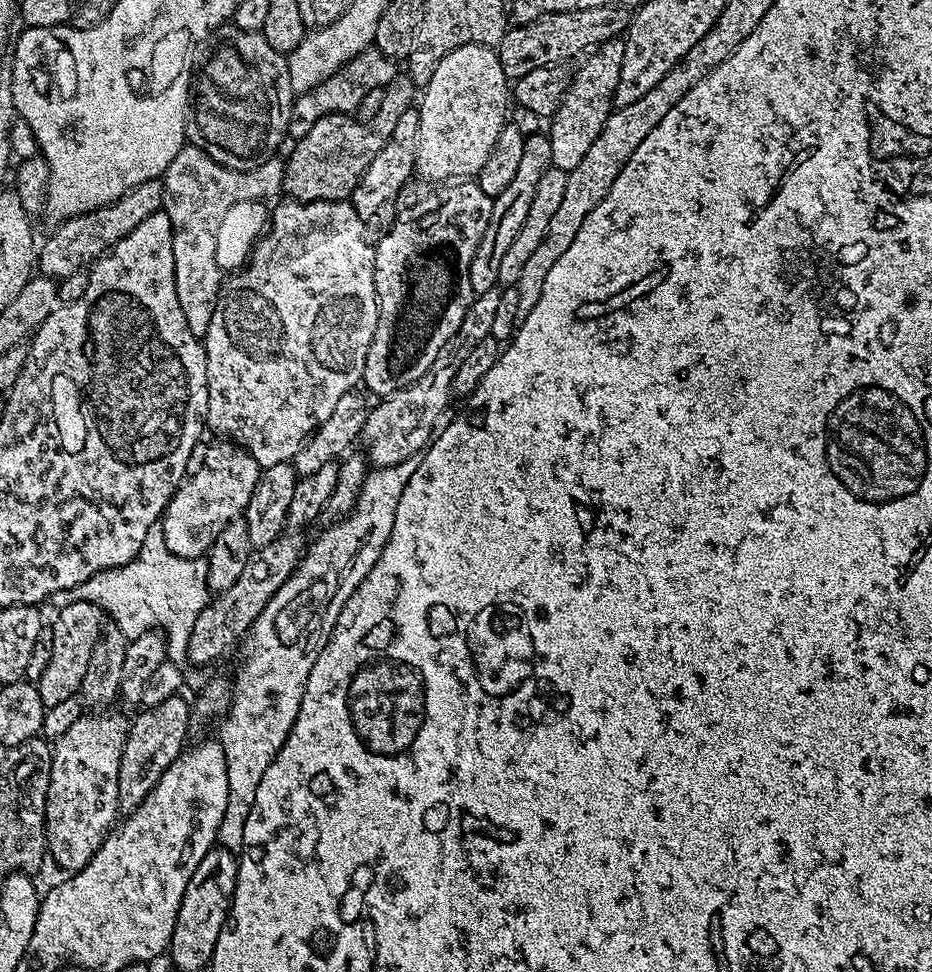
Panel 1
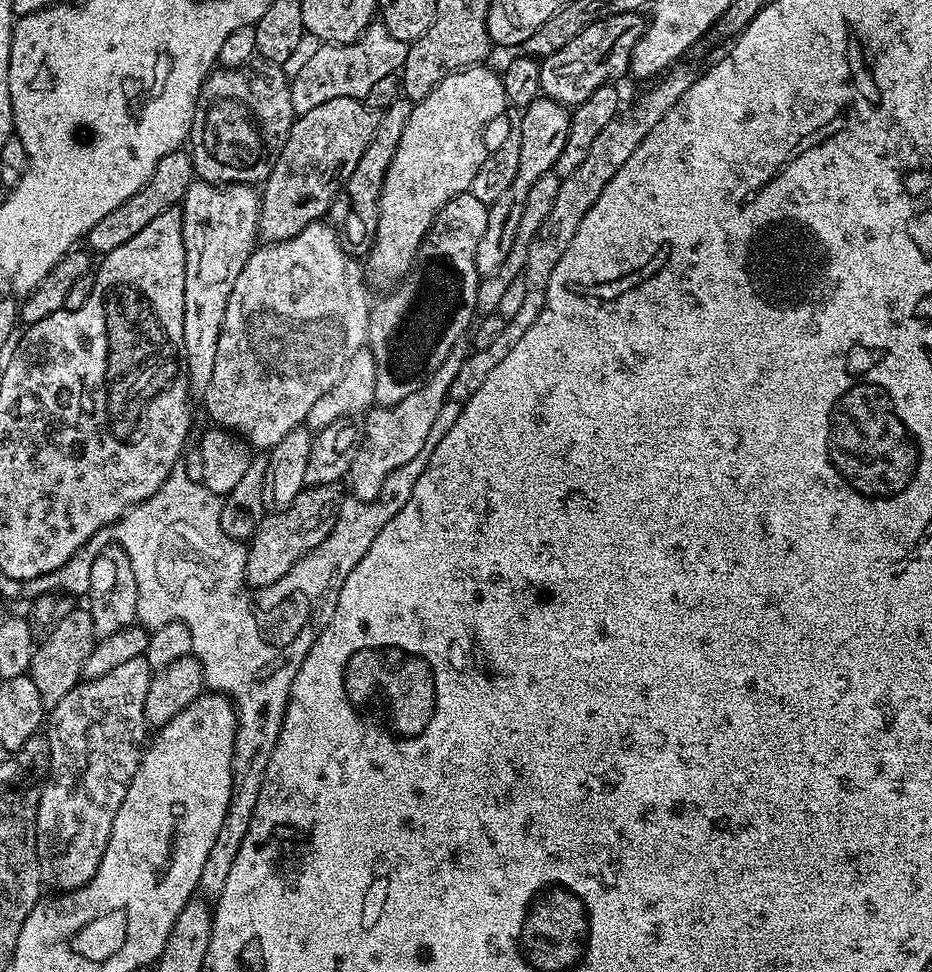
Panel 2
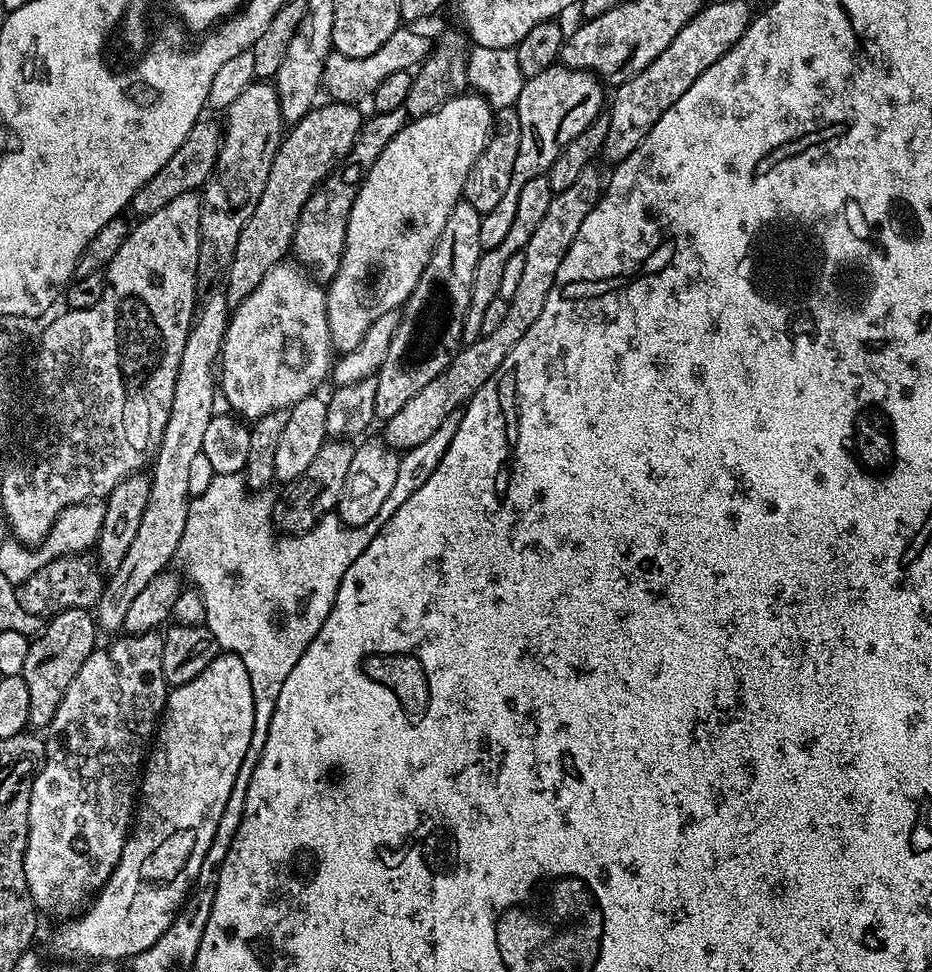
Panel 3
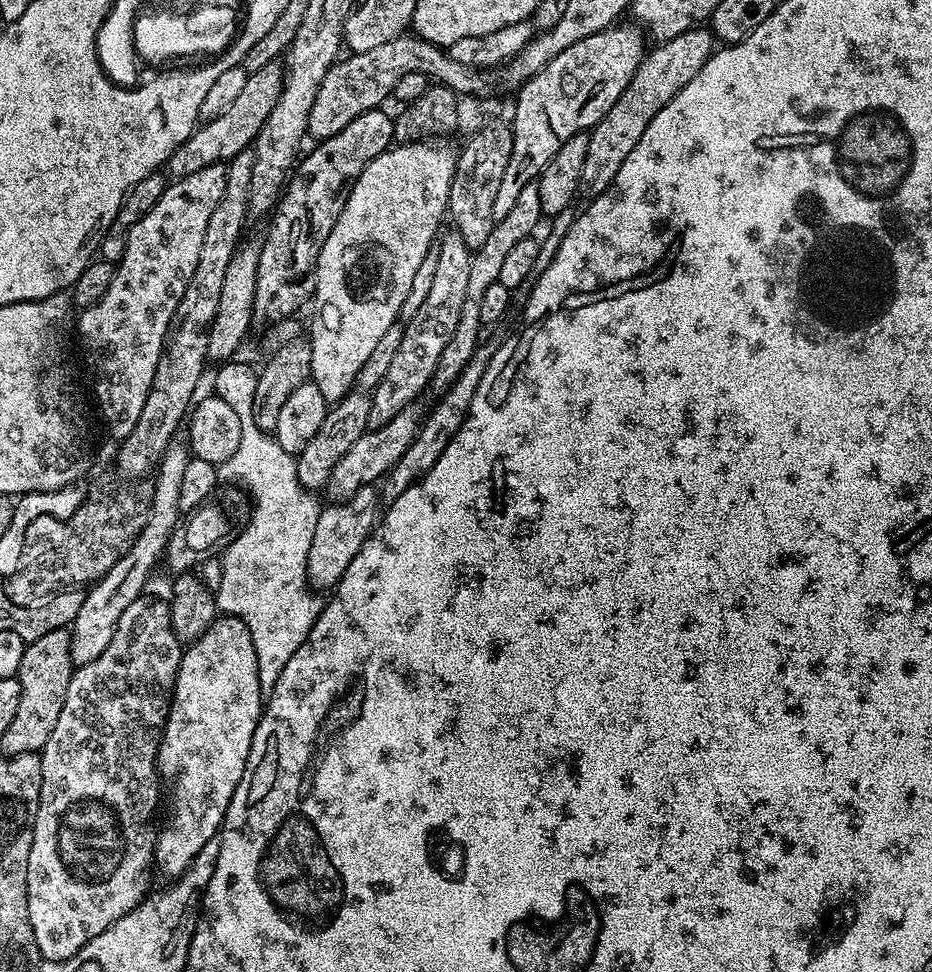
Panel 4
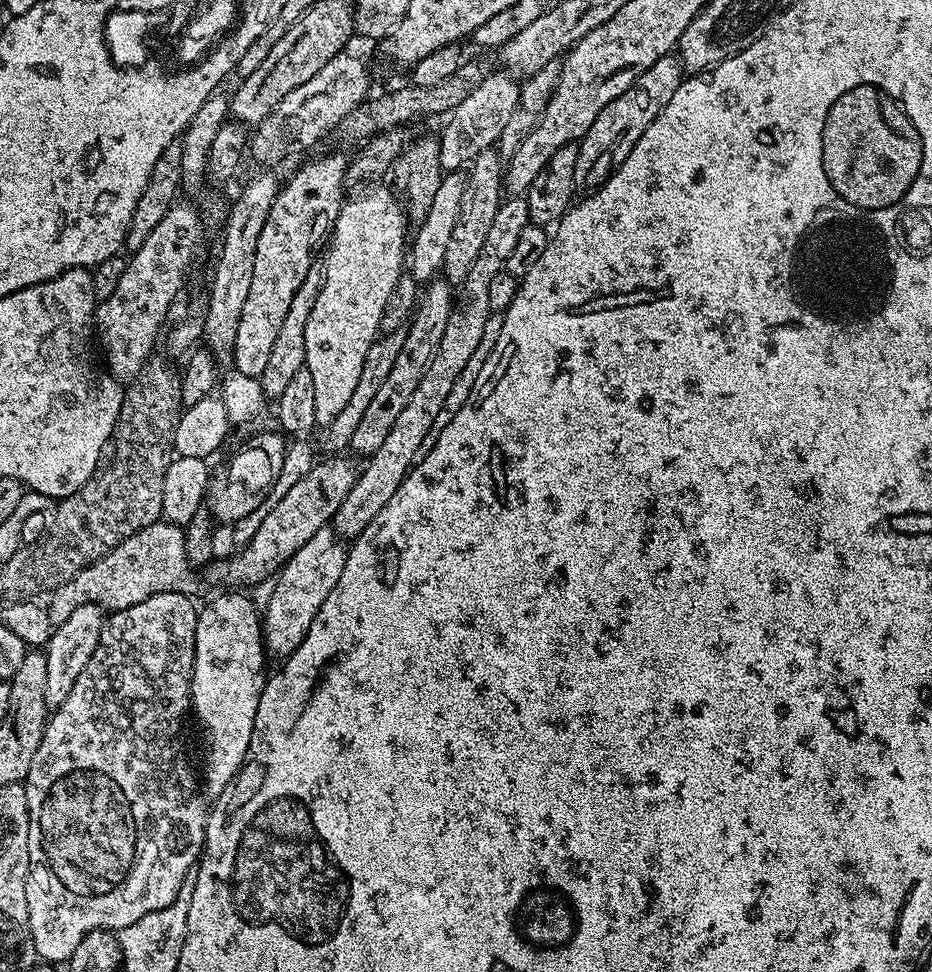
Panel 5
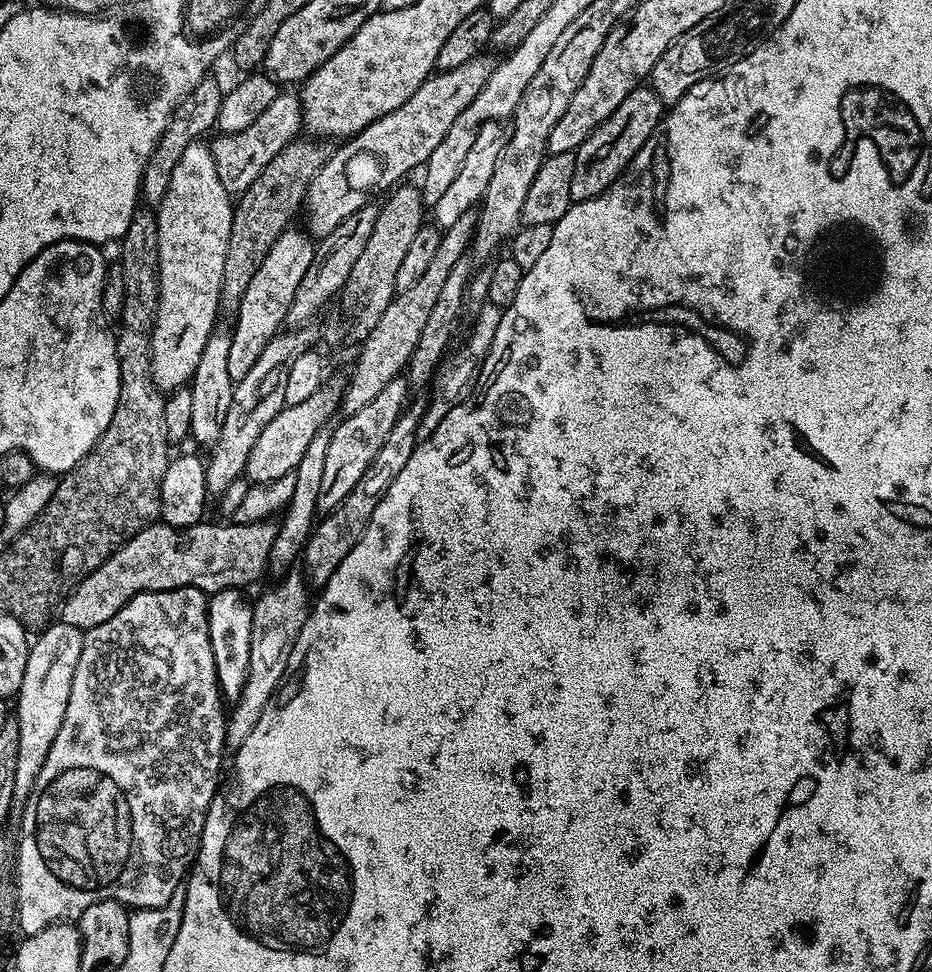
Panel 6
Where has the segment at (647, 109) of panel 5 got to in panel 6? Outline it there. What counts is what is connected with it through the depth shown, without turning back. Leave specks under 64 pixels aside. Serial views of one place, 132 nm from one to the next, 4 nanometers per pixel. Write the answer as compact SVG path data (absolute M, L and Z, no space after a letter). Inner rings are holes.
M641 86L626 94L626 98L622 98L622 106L618 106L618 110L614 110L614 114L606 118L606 122L597 126L574 153L574 178L570 178L573 201L593 200L595 196L606 191L627 168L634 154L638 154L646 141L657 135L665 115L666 105L650 86Z

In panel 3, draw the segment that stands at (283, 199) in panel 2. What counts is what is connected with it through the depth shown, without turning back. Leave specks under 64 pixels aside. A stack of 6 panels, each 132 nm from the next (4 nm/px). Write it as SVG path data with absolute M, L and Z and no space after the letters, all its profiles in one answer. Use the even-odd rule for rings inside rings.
M327 103L312 107L298 123L285 131L280 141L280 149L270 166L270 178L266 178L266 190L262 190L262 198L258 198L254 214L250 214L246 226L242 226L238 246L234 246L232 261L226 269L228 281L222 285L222 291L229 305L238 305L254 294L254 290L258 290L258 282L262 282L262 278L266 278L266 274L270 274L270 270L274 270L274 266L291 253L302 206L306 206L312 191L347 161L350 150L356 145L365 121L356 109L357 105Z

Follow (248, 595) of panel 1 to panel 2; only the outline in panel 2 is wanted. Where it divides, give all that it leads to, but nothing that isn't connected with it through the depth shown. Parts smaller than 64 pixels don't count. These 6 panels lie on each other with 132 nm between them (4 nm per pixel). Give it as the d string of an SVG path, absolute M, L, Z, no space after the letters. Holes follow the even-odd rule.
M340 484L306 486L288 508L277 508L265 515L260 529L247 545L248 556L244 559L244 574L252 588L269 588L327 538L340 513L340 490Z

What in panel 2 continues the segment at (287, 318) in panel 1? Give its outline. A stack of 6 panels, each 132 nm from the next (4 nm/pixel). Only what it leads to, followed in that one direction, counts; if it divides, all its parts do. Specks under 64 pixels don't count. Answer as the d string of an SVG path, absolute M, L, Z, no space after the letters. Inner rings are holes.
M314 222L292 238L286 238L277 244L257 247L246 262L246 266L242 266L242 274L238 282L234 282L234 290L230 290L230 302L226 302L226 314L222 318L222 330L218 334L218 354L214 357L214 374L210 374L210 386L202 397L204 408L212 419L209 421L213 425L236 433L256 450L270 450L278 446L278 442L282 442L282 438L286 438L290 430L301 427L308 419L310 406L314 406L314 402L318 402L318 398L322 398L322 394L326 394L326 390L330 390L330 386L334 386L338 378L342 378L346 362L350 362L351 356L359 348L365 347L370 311L367 287L369 288L369 285L366 283L366 272L361 261L344 247L337 229L331 223Z

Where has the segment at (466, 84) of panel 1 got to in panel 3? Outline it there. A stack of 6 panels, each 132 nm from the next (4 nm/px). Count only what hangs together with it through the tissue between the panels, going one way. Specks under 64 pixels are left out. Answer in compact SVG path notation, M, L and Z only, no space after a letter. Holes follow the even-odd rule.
M475 94L455 96L438 110L409 119L404 128L390 138L390 146L378 154L378 162L370 166L356 190L354 206L348 215L342 262L326 288L326 318L332 347L337 353L353 352L372 323L382 318L382 314L397 311L414 286L418 286L418 278L422 278L422 270L426 270L426 262L430 262L434 246L442 230L446 230L446 218L450 218L450 210L461 203L466 178L488 145L493 128L494 112L485 100Z

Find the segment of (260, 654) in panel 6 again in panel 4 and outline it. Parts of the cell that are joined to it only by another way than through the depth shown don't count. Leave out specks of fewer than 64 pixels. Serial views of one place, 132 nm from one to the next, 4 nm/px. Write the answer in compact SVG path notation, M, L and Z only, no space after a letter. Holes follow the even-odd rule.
M369 486L358 490L350 498L321 507L318 526L314 526L314 542L310 542L308 555L308 583L313 589L335 589L342 574L346 574L346 566L354 562L358 550L362 550L362 546L368 541L378 523L376 496L378 500L377 489Z

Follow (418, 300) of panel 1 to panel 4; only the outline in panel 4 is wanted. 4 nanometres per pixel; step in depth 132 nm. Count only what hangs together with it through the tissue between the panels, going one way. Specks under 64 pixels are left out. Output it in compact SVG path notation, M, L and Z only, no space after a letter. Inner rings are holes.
M448 230L443 236L444 233L438 240L438 267L434 269L434 283L430 285L422 306L418 306L418 314L404 324L402 346L398 346L398 354L394 354L390 370L386 370L386 378L382 378L382 382L371 389L369 428L386 426L386 422L390 422L390 418L399 414L406 405L421 399L420 391L431 385L438 358L442 350L446 350L446 342L450 342L454 326L458 326L462 302L466 302L466 282L470 275L473 249L468 248L466 242L462 242L462 234L454 230Z

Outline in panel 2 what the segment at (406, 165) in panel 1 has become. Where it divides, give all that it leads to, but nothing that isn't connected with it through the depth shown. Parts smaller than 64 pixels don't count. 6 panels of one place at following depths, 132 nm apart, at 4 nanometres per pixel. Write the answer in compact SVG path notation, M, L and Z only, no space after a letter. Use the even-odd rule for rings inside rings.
M397 98L389 108L380 112L378 130L374 130L374 138L370 138L370 146L366 154L362 154L358 166L354 166L354 174L350 174L346 182L346 195L341 194L332 201L331 223L338 229L344 247L357 258L363 257L376 240L380 217L380 195L386 170L390 170L390 162L394 158L394 150L398 150L398 142L402 142L402 130L406 130L406 122L410 122L412 106L413 101Z

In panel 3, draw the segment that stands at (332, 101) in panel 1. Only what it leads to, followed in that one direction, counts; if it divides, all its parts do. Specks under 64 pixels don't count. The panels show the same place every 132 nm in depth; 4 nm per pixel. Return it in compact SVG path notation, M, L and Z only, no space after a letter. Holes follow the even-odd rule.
M410 26L396 28L390 36L373 54L366 58L348 58L340 52L333 51L328 56L324 67L323 87L333 101L337 103L355 103L360 96L369 97L371 92L377 88L378 83L387 75L398 72L411 71L423 64L425 58L432 52L433 39L416 32Z

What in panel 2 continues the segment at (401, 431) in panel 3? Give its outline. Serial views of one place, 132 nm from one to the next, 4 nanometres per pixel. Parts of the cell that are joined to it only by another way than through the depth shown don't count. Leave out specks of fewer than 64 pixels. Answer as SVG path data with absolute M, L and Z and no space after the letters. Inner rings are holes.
M684 62L677 63L664 72L651 85L653 88L641 100L636 101L629 108L627 105L613 120L606 122L606 127L598 133L598 138L594 138L586 159L578 166L578 170L574 170L574 174L561 179L558 199L554 201L554 207L546 217L546 222L542 222L534 242L530 242L530 254L526 258L523 274L526 282L526 299L523 300L518 314L514 314L514 318L505 320L502 334L498 334L498 338L494 338L491 346L486 346L486 350L481 352L469 351L468 356L462 362L462 370L458 370L458 376L448 387L448 399L463 402L474 394L478 394L479 388L486 383L486 378L490 378L492 371L506 359L506 354L510 354L510 350L514 350L514 346L518 346L522 334L526 334L526 330L530 330L530 326L534 326L534 322L538 322L538 314L542 314L546 302L550 274L554 274L554 266L558 262L558 258L562 258L562 254L566 254L566 246L570 246L574 234L578 234L578 225L582 223L582 218L586 218L586 214L594 206L594 202L598 202L598 194L602 194L602 190L606 190L606 182L610 182L614 178L614 174L618 174L618 170L622 170L622 166L626 166L626 158L630 158L630 154L634 154L634 150L638 150L642 138L646 138L646 134L650 134L650 130L654 130L654 126L658 126L658 122L662 122L666 110L670 110L670 106L674 106L674 102L678 102L678 98L682 98L682 94L686 94L686 90L690 90L697 75L697 69L687 68Z

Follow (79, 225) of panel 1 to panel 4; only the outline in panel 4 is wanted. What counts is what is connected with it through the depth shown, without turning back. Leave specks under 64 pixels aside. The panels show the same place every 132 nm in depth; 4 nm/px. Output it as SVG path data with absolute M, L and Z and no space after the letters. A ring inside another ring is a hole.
M279 63L262 66L262 70L248 73L246 86L242 86L234 106L229 106L223 114L218 114L218 118L203 121L196 131L190 134L190 138L182 142L182 146L178 146L174 154L170 154L166 165L167 175L179 178L201 172L206 166L227 165L238 153L249 151L270 110L274 110L274 102L278 102L283 85L284 70Z

